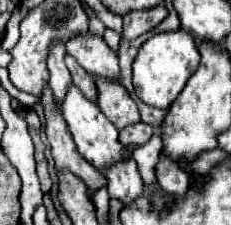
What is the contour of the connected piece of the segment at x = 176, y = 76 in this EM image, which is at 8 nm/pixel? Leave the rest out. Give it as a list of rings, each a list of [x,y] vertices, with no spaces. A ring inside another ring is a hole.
[[[184,29],[154,35],[150,41],[146,41],[140,47],[140,51],[138,51],[138,55],[132,63],[136,95],[146,105],[152,105],[152,107],[158,107],[158,109],[168,109],[172,105],[172,101],[184,89],[188,77],[196,71],[198,63],[200,63],[198,47],[196,47],[192,35],[188,35]]]

